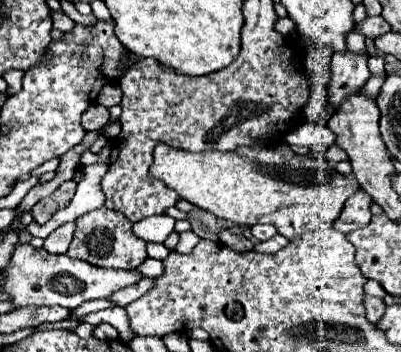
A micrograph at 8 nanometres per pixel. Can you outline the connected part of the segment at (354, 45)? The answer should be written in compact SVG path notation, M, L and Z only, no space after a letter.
M351 31L349 37L347 37L347 49L353 51L353 53L359 53L359 55L367 55L369 57L369 53L365 49L365 39L361 39L355 31Z

